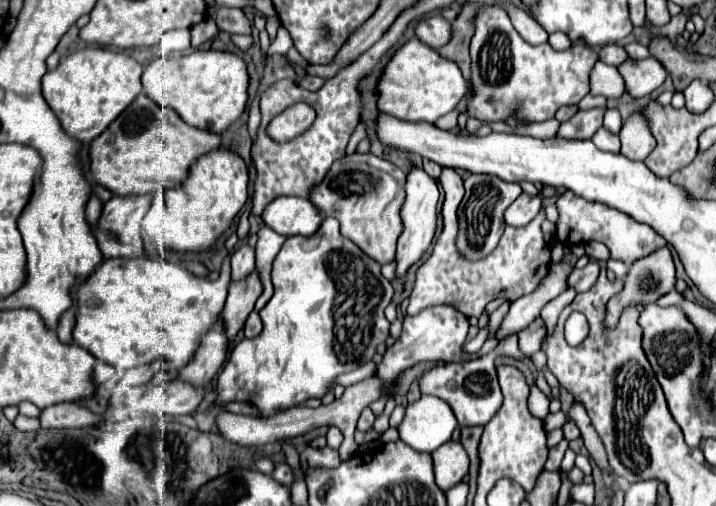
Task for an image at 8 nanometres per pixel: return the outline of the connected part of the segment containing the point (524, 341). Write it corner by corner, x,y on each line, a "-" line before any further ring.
538,319
530,327
522,329
518,333
518,347
520,347
522,355
524,357
534,355
540,349
540,343
542,343
542,337
544,335
546,335
546,327
544,327
544,321
542,319

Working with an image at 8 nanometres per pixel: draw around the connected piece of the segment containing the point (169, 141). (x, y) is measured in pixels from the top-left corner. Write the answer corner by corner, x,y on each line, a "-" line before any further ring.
140,93
134,103
102,133
88,143
90,177
96,185
106,187
114,195
152,193
152,185
176,187
188,175
190,165
212,149
220,147
220,135
186,125
178,113
164,109

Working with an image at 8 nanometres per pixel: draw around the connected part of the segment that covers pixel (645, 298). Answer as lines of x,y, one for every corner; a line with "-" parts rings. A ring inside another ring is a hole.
662,247
652,255
638,259
630,265
624,289
618,293
618,297
610,299
608,303
606,325
614,327
618,323
622,309
630,303
656,303
658,297
674,289
674,281
674,261
668,247

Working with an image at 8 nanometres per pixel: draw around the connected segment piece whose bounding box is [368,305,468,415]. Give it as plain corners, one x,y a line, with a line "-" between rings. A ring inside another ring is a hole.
434,305
434,307
426,307
422,309
422,313
410,317
404,317
404,325
402,325
402,333
400,337
394,341
392,347
386,347
386,353
382,355
382,361
376,365
376,377
382,381
382,395
378,397
378,401
372,401
368,407
372,409
374,415
380,415
386,401
392,397
394,385
398,381
398,377
418,365
418,363
426,363
426,361
462,361
462,345
464,339
468,335
468,319
466,315
458,313
458,309
454,309
452,305

